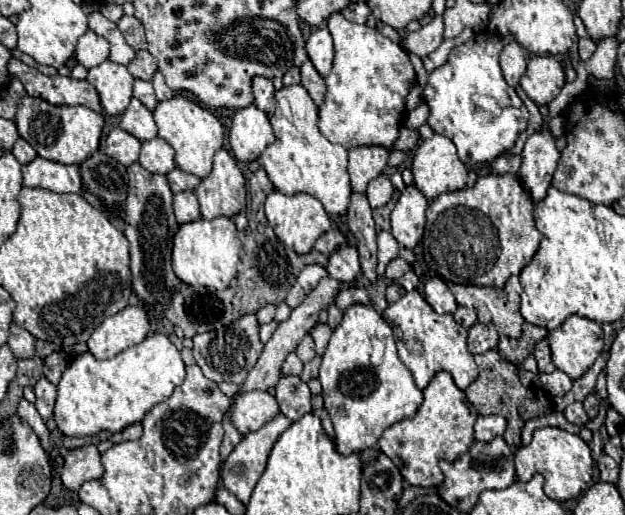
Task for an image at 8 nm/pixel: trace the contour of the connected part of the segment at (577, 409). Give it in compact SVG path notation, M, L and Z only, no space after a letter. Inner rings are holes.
M574 402L574 404L566 406L566 410L564 410L564 416L566 416L566 420L568 420L568 422L572 422L572 424L578 424L578 426L584 426L584 424L588 422L588 416L586 416L586 412L584 412L584 406L582 406L582 402Z

